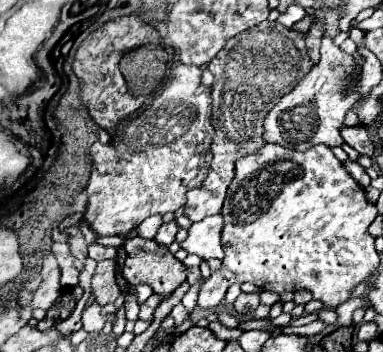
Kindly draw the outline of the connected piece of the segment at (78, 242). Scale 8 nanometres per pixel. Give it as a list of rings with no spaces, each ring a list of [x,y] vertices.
[[[70,226],[64,232],[68,234],[68,244],[70,244],[70,254],[74,256],[74,266],[78,270],[82,270],[84,260],[86,260],[86,248],[88,248],[88,244],[86,244],[86,240],[84,240],[84,236],[82,236],[82,232],[80,232],[78,226]]]

